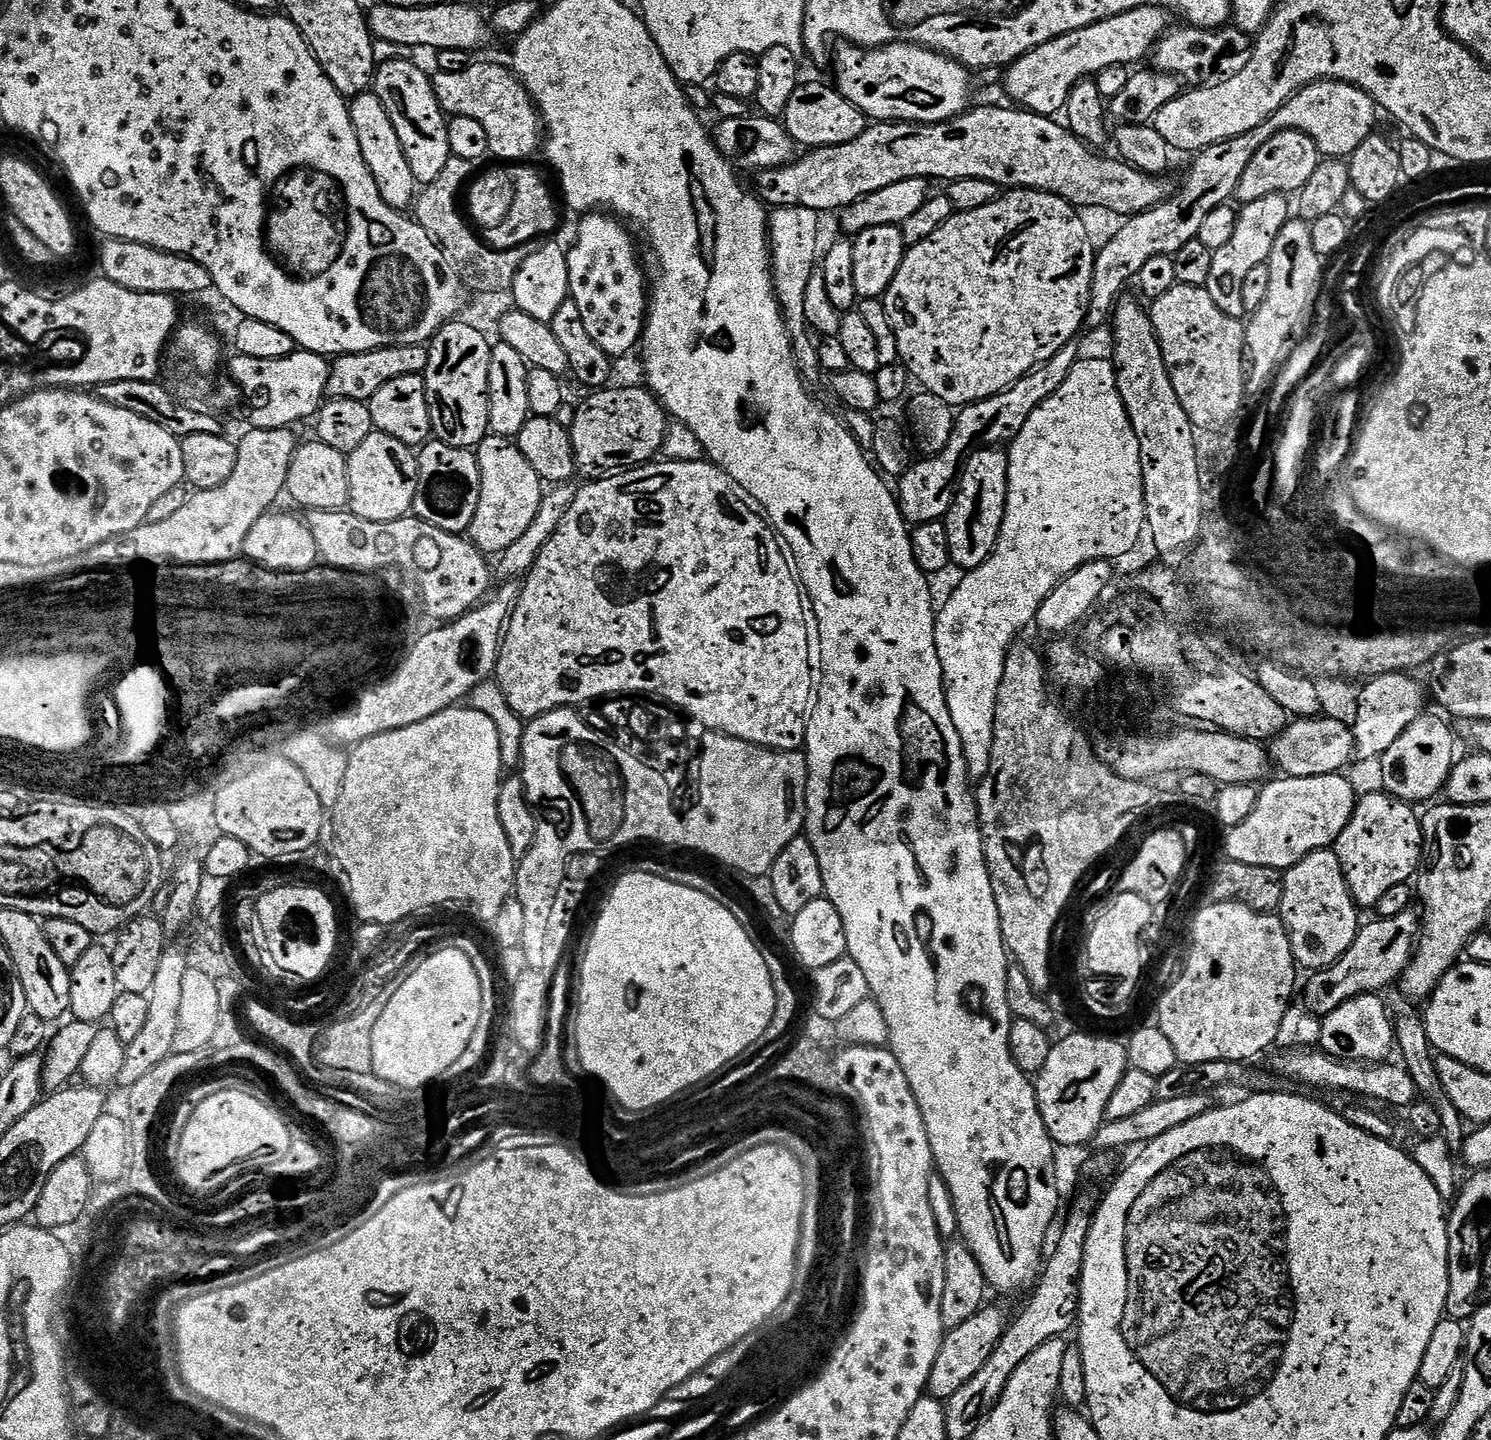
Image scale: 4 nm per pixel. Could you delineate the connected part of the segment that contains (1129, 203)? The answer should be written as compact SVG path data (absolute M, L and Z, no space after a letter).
M1019 106L1007 107L973 107L962 115L955 116L953 120L937 124L873 123L862 134L858 134L854 142L846 142L833 148L813 148L804 154L804 158L802 156L794 160L785 168L769 171L767 176L772 185L768 188L768 198L774 206L802 205L827 214L836 214L874 194L874 190L894 186L894 182L906 182L906 178L922 178L932 182L986 178L986 182L994 182L1008 190L1033 188L1039 192L1049 192L1062 197L1077 210L1109 208L1122 216L1121 218L1129 218L1158 207L1172 196L1174 185L1172 186L1171 179L1146 174L1120 158L1111 160L1108 156L1099 156L1096 153L1099 151L1085 144L1063 123L1055 124L1057 121L1053 117L1039 116L1036 112Z

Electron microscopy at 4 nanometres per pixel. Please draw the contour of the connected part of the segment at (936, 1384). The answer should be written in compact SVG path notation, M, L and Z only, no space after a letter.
M985 1306L978 1314L974 1314L974 1318L966 1318L962 1326L951 1329L945 1335L942 1350L934 1362L934 1370L928 1379L927 1395L947 1402L954 1394L958 1394L958 1390L962 1390L962 1386L966 1386L966 1382L970 1382L982 1370L982 1366L986 1366L986 1362L1004 1339L1009 1324L1009 1317L1004 1317L1002 1309Z

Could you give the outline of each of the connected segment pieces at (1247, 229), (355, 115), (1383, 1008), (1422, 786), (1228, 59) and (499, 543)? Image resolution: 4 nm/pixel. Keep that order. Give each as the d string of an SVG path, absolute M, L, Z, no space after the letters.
M1287 195L1267 196L1258 198L1258 202L1250 202L1239 209L1236 233L1226 246L1214 251L1213 272L1211 283L1217 284L1224 292L1243 293L1246 277L1250 270L1259 264L1267 264L1268 255L1274 250L1274 242L1280 231L1288 224L1290 213L1288 213Z
M369 90L351 101L352 121L358 140L362 146L364 161L370 166L374 178L380 187L384 201L391 208L408 210L413 207L418 196L418 185L406 156L406 150L398 138L398 130L386 106L381 102L375 91Z
M1373 994L1371 996L1355 996L1350 998L1350 1002L1342 1002L1342 1006L1338 1006L1338 1010L1323 1017L1324 1025L1319 1047L1332 1056L1337 1056L1340 1060L1358 1060L1361 1064L1378 1064L1387 1061L1391 1057L1388 1055L1397 1047L1396 1024L1394 1019L1392 1020L1391 1014L1388 1013L1387 1006L1380 999L1379 995Z
M1421 714L1414 722L1410 722L1410 726L1406 726L1406 730L1402 730L1402 738L1398 738L1398 742L1394 742L1394 746L1390 746L1390 750L1386 750L1378 760L1380 776L1384 779L1383 791L1413 806L1420 806L1423 800L1435 801L1443 793L1446 782L1452 773L1452 765L1458 759L1456 736L1452 733L1451 726L1440 716L1428 715Z
M1183 26L1184 28L1173 27L1161 36L1155 48L1150 53L1151 67L1157 72L1166 72L1171 76L1187 82L1189 85L1202 88L1213 88L1222 82L1230 82L1234 74L1246 70L1246 62L1250 62L1252 57L1253 37L1235 26L1225 26L1222 28L1198 28L1195 26Z
M489 434L475 449L475 454L482 474L482 490L470 539L481 552L499 554L514 546L514 542L530 530L534 518L540 513L541 504L545 503L546 484L523 456L518 444L509 437Z

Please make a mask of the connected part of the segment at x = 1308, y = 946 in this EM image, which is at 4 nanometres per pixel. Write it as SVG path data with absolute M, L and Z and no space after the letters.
M1319 848L1284 872L1284 893L1278 915L1288 927L1297 965L1301 969L1309 968L1309 973L1315 974L1336 964L1342 954L1354 946L1354 938L1362 927L1362 912L1352 896L1344 867L1335 851Z

